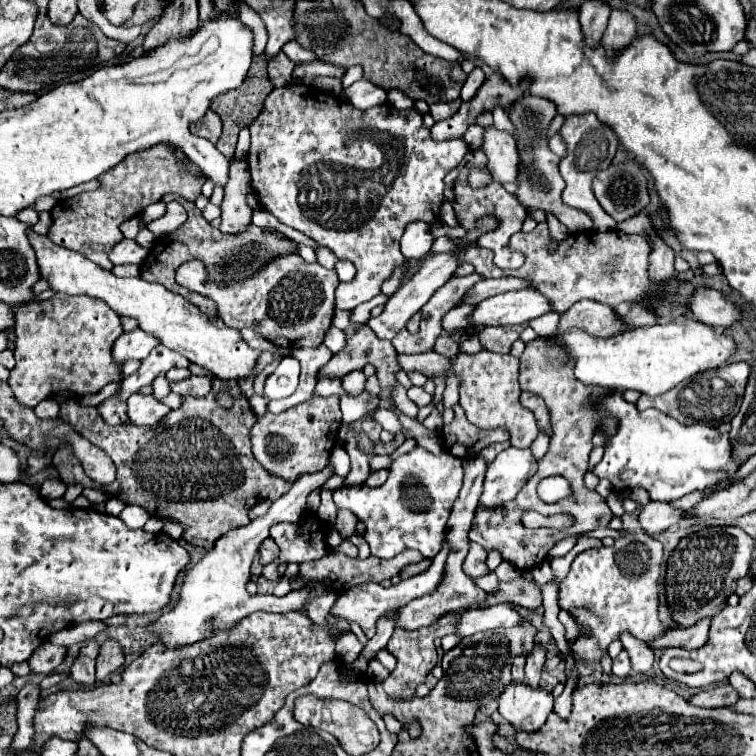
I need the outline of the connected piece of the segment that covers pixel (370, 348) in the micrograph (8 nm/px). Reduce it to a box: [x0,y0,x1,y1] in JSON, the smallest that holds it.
[317,325,401,421]

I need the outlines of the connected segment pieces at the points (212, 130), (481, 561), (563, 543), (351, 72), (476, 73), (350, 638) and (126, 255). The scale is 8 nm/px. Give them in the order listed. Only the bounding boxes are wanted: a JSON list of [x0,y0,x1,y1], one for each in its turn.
[[191,109,221,141],[463,541,489,577],[548,537,579,560],[341,65,363,87],[461,67,485,101],[335,631,363,663],[109,239,149,265]]

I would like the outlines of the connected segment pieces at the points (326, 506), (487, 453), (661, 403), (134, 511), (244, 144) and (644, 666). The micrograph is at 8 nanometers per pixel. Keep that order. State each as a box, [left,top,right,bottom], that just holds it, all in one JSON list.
[[316,489,338,524],[480,441,510,464],[637,389,689,423],[119,505,151,529],[235,129,249,159],[619,633,655,673]]

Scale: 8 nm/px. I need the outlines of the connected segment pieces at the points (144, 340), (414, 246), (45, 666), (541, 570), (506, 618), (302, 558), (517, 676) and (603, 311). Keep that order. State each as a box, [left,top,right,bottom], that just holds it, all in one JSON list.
[[113,327,159,365],[401,223,435,259],[27,641,67,675],[531,561,553,585],[455,603,521,639],[271,521,327,563],[499,657,553,733],[557,301,627,337]]

